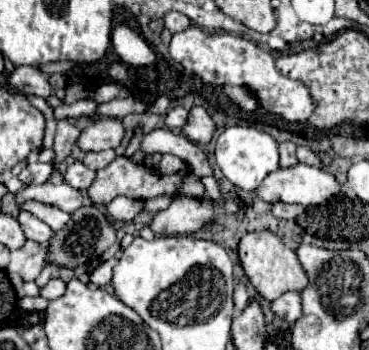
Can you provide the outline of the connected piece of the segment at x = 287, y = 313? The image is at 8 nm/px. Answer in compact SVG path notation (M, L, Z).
M285 292L285 294L281 294L277 300L271 302L271 312L277 318L293 324L301 316L301 298L299 298L299 292Z

